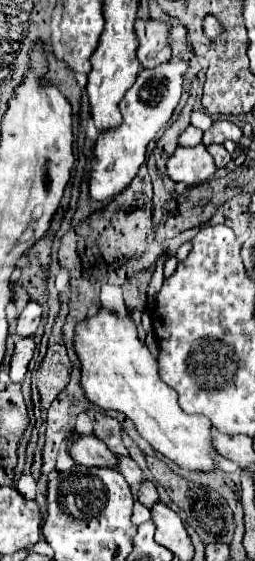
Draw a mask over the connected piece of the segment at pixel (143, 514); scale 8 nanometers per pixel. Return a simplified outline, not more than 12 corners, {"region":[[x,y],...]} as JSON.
{"region":[[134,500],[132,522],[140,526],[150,520],[150,510]]}

